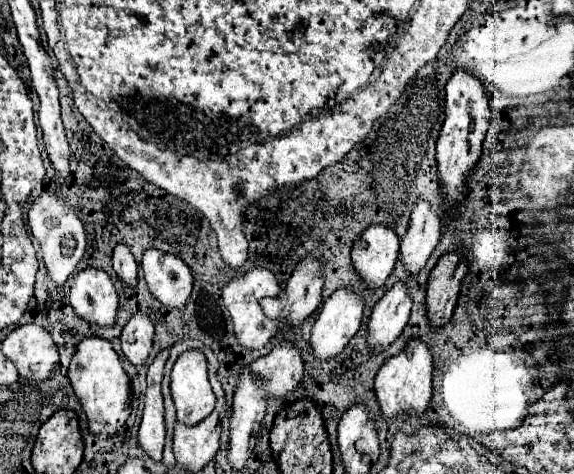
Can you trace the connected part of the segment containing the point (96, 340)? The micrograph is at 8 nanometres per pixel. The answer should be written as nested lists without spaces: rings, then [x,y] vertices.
[[[85,336],[77,344],[77,352],[69,366],[69,380],[89,420],[89,430],[95,436],[113,436],[131,414],[131,380],[123,370],[121,356],[113,344],[99,336]]]

